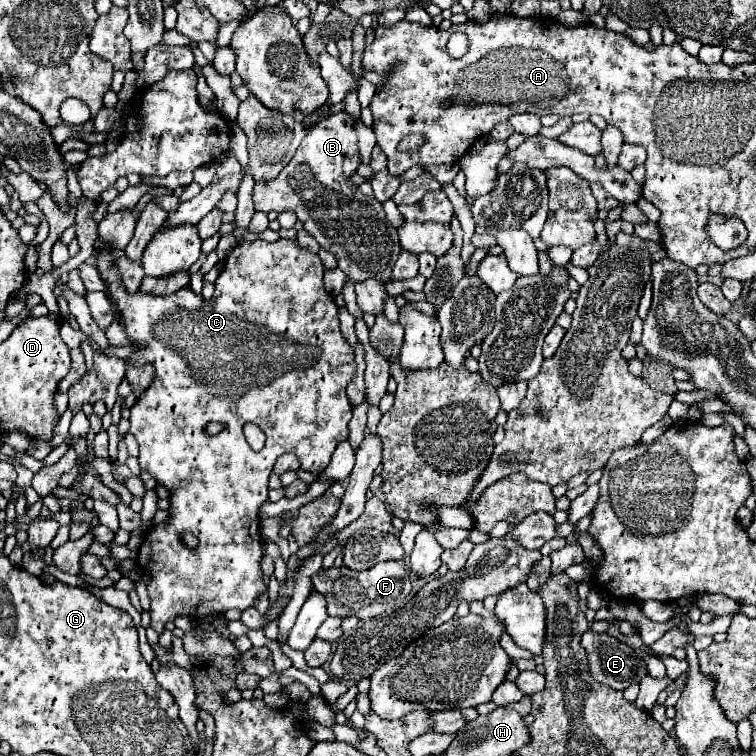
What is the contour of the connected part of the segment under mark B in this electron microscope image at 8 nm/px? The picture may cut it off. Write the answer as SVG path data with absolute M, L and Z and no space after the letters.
M346 111L334 113L328 119L308 129L308 135L300 143L296 155L274 179L254 185L254 193L252 193L254 209L262 213L294 211L298 221L320 243L320 247L338 255L338 267L354 283L360 283L366 279L378 279L386 283L390 281L394 261L398 259L398 253L400 253L398 229L386 221L382 203L362 203L366 197L358 191L358 187L354 187L350 179L358 167L360 167L360 153L358 153L358 135L354 131L354 119Z

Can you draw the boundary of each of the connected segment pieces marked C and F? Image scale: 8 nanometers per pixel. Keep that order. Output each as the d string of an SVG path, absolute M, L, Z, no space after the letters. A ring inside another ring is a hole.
M278 239L274 243L266 243L266 241L252 241L252 243L242 243L236 245L224 263L224 271L218 275L216 283L214 283L214 295L212 299L202 299L198 295L192 293L190 287L180 289L178 293L172 295L148 295L148 293L128 293L120 275L118 275L118 267L114 257L110 255L110 245L102 243L98 247L98 257L96 257L96 267L100 271L102 281L106 283L106 293L110 297L112 309L114 313L120 317L120 323L124 325L124 331L128 335L128 339L134 345L134 355L130 359L126 359L128 365L132 367L144 367L144 365L152 365L154 367L154 379L150 383L150 387L138 397L136 405L130 409L130 433L138 439L140 443L140 467L144 471L148 471L150 475L156 477L156 481L164 487L170 489L170 513L172 519L168 523L160 523L156 525L152 531L146 533L144 543L140 547L138 553L138 563L144 571L150 573L150 583L148 583L148 595L150 595L150 615L152 615L152 629L156 633L164 631L164 625L168 621L174 621L174 617L178 615L190 615L196 619L204 619L208 615L216 615L216 613L224 613L228 609L248 609L256 605L256 599L260 595L266 593L266 583L262 579L262 569L260 569L260 561L262 561L262 543L260 543L260 519L258 519L258 509L260 505L268 499L268 477L272 473L272 467L276 463L276 459L284 453L296 453L296 456L302 461L302 469L312 471L316 475L320 475L326 465L330 463L330 457L336 449L336 445L340 441L344 441L348 437L348 421L352 419L352 405L346 397L346 385L352 381L354 373L356 373L356 363L354 363L354 353L348 347L346 339L340 333L340 323L338 323L338 307L334 303L334 299L326 293L324 285L322 285L322 275L324 275L324 267L318 255L312 255L310 251L302 249L296 241L288 241L288 239ZM226 385L246 385L246 389L226 389ZM210 421L222 421L226 423L226 429L218 435L208 435L206 433L206 423ZM246 423L254 423L258 425L264 435L266 435L266 445L260 453L254 453L250 449L250 445L244 439L242 427ZM182 533L194 533L198 537L198 547L190 549L184 545L182 541Z
M386 561L378 563L368 571L352 571L348 567L330 567L320 569L312 577L312 585L316 591L326 595L328 601L328 615L334 617L358 617L358 619L372 619L378 615L390 615L406 605L406 597L412 591L410 573L404 561Z

